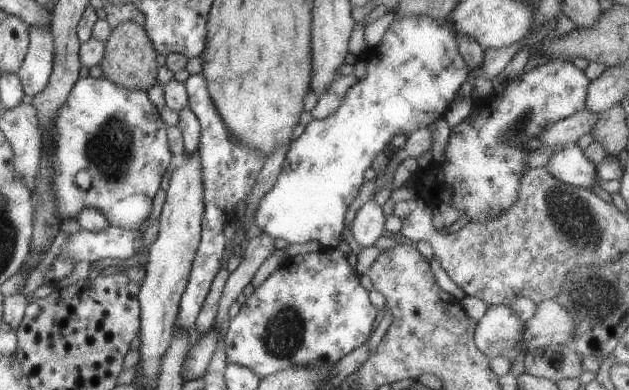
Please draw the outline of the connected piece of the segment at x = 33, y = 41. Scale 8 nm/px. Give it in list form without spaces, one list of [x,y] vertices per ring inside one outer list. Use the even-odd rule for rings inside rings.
[[[29,25],[28,47],[17,71],[24,94],[33,96],[44,89],[53,66],[53,39],[49,25]]]

